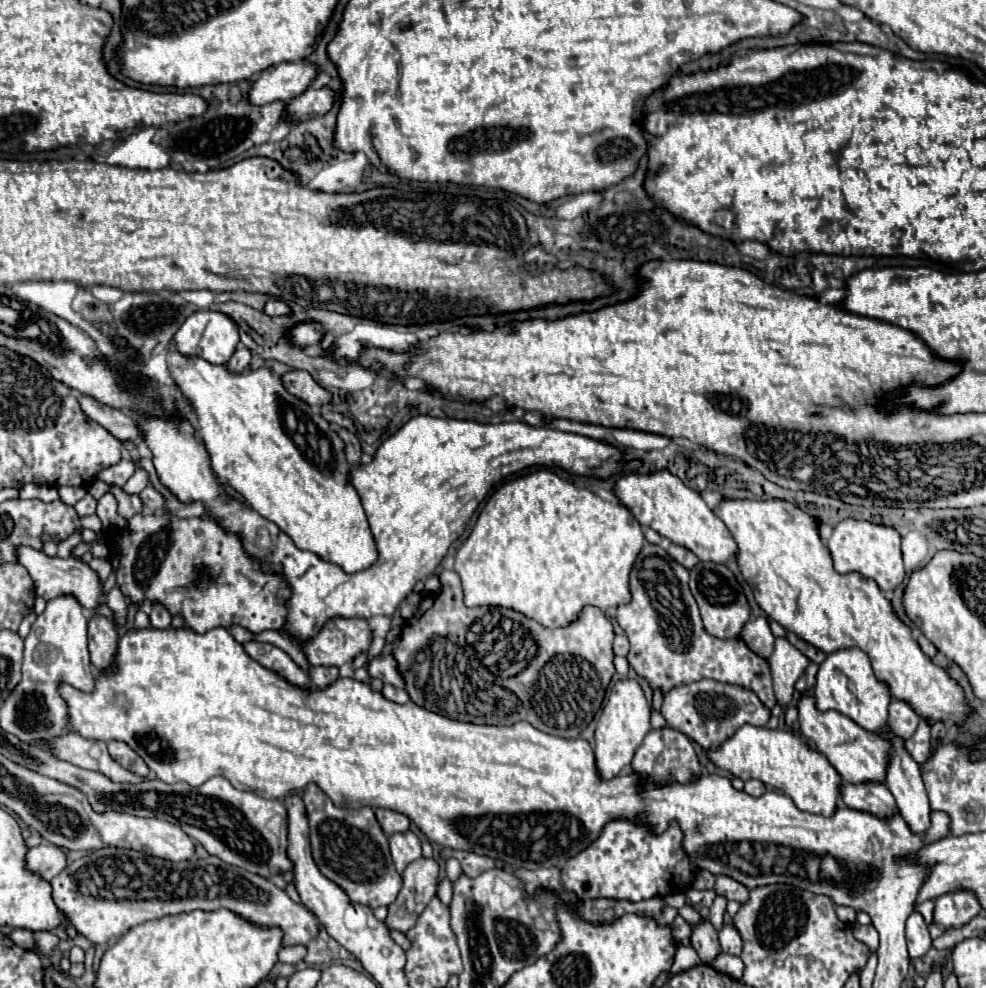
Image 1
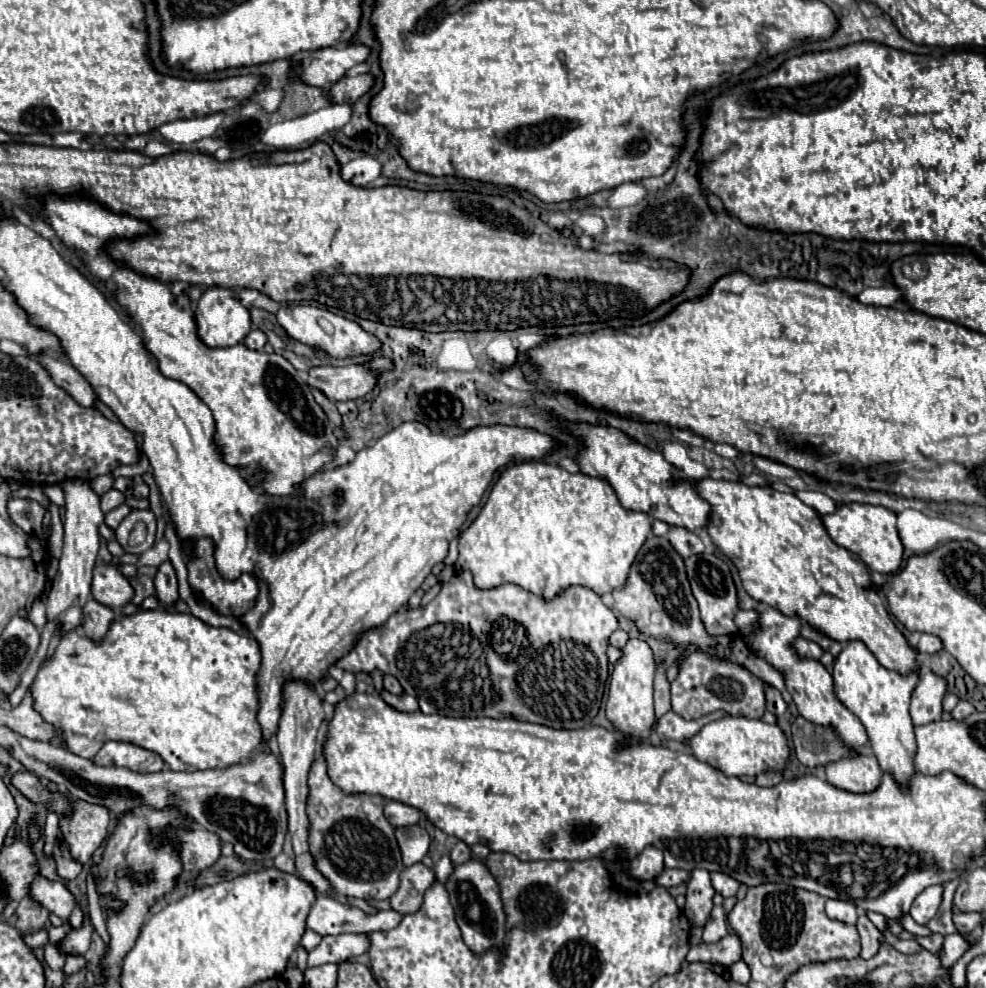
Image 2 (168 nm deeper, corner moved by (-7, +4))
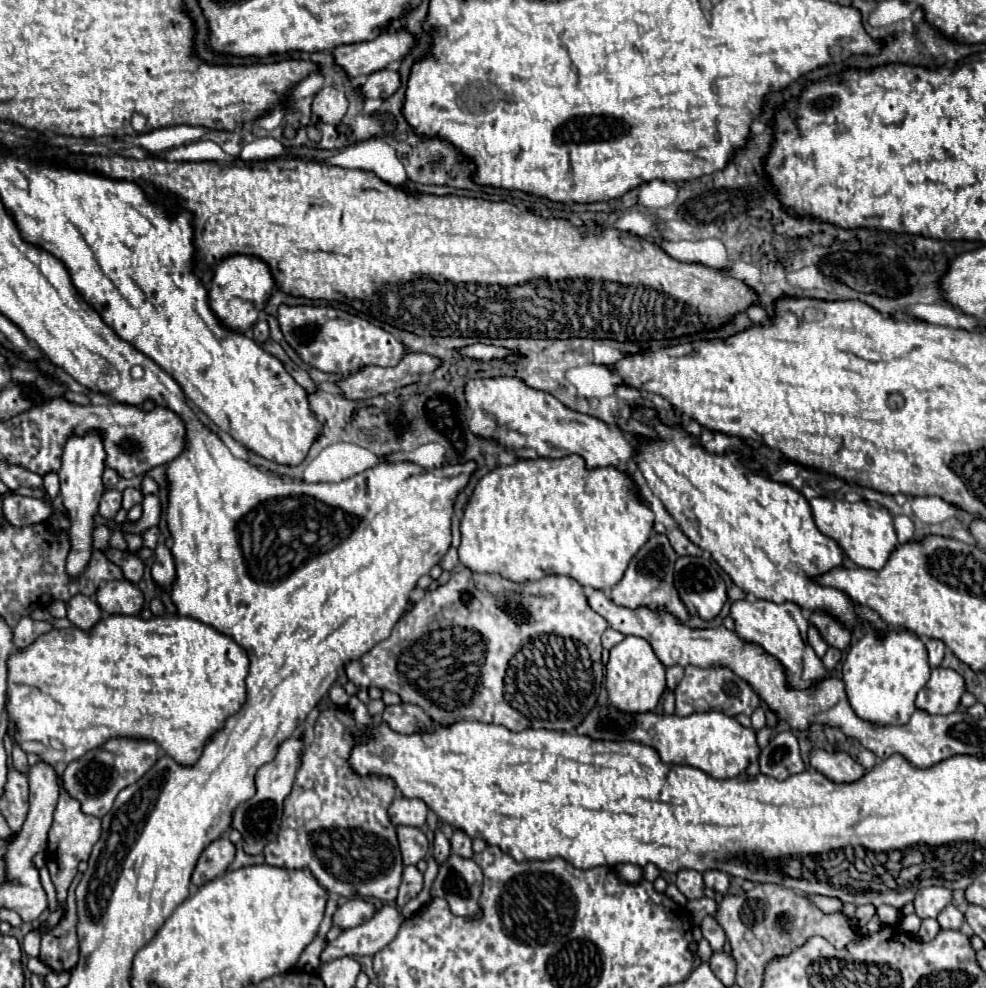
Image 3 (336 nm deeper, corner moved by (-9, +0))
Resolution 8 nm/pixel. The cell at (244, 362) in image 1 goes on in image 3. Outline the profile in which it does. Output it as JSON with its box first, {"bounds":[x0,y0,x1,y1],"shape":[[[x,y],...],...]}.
{"bounds":[253,317,269,345],"shape":[[[261,317],[255,325],[253,325],[253,339],[263,345],[267,339],[269,339],[269,327],[267,327],[267,321]]]}

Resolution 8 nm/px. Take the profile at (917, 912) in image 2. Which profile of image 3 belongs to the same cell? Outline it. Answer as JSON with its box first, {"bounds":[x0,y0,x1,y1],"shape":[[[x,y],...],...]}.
{"bounds":[913,887,951,919],"shape":[[[927,887],[917,893],[913,905],[919,919],[937,919],[937,915],[951,903],[951,891],[945,887]]]}

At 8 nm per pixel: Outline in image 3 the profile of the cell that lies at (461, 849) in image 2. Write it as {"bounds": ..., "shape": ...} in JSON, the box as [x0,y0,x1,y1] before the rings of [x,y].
{"bounds":[451,831,473,857],"shape":[[[455,831],[453,837],[451,837],[451,851],[459,857],[473,857],[473,851],[471,851],[471,839],[463,833],[463,831]]]}

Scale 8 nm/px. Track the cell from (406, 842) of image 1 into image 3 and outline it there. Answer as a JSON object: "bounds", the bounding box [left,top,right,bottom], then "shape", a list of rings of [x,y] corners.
{"bounds":[397,827,429,865],"shape":[[[397,827],[397,837],[403,853],[403,865],[417,865],[427,855],[429,841],[417,827]]]}

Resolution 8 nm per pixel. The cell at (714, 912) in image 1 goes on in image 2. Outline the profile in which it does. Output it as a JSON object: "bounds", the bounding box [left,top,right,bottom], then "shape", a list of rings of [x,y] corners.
{"bounds":[703,907,727,943],"shape":[[[713,907],[705,927],[703,927],[703,941],[705,943],[717,943],[719,939],[723,939],[727,935],[727,919],[725,919],[725,911],[723,907]]]}

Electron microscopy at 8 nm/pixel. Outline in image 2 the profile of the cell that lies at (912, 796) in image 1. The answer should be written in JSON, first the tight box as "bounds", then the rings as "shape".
{"bounds":[833,641,919,785],"shape":[[[849,641],[843,651],[835,657],[833,665],[835,693],[839,701],[859,717],[863,723],[873,753],[883,771],[891,773],[897,783],[907,785],[915,773],[913,755],[915,755],[915,733],[909,717],[911,693],[919,681],[919,673],[911,671],[907,675],[885,669],[875,655],[861,641]]]}

